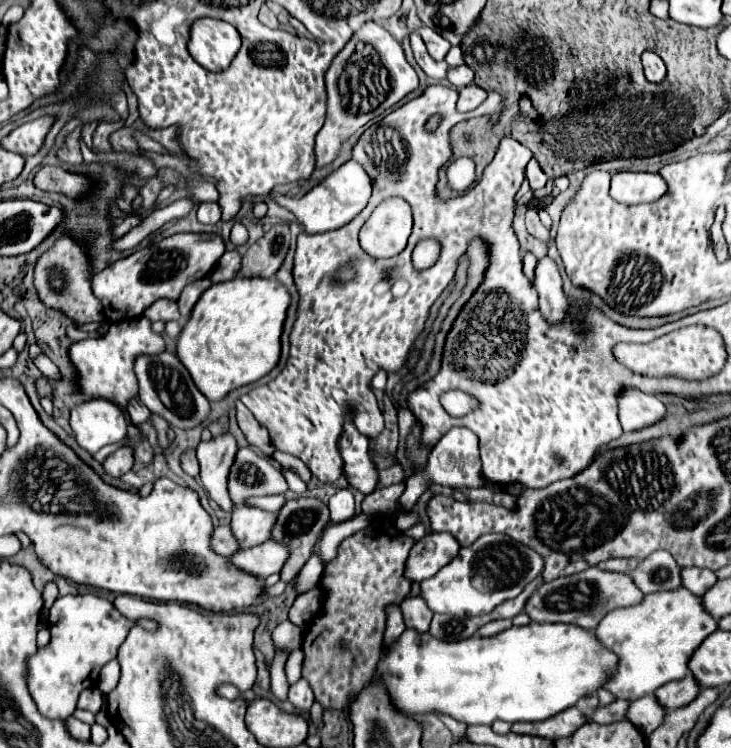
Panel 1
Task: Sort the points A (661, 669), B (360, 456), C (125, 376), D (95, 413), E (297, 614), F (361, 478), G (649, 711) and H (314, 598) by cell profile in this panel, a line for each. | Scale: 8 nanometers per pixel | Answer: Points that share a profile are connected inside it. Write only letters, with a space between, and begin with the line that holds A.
A
B F
C
D
E H
G

